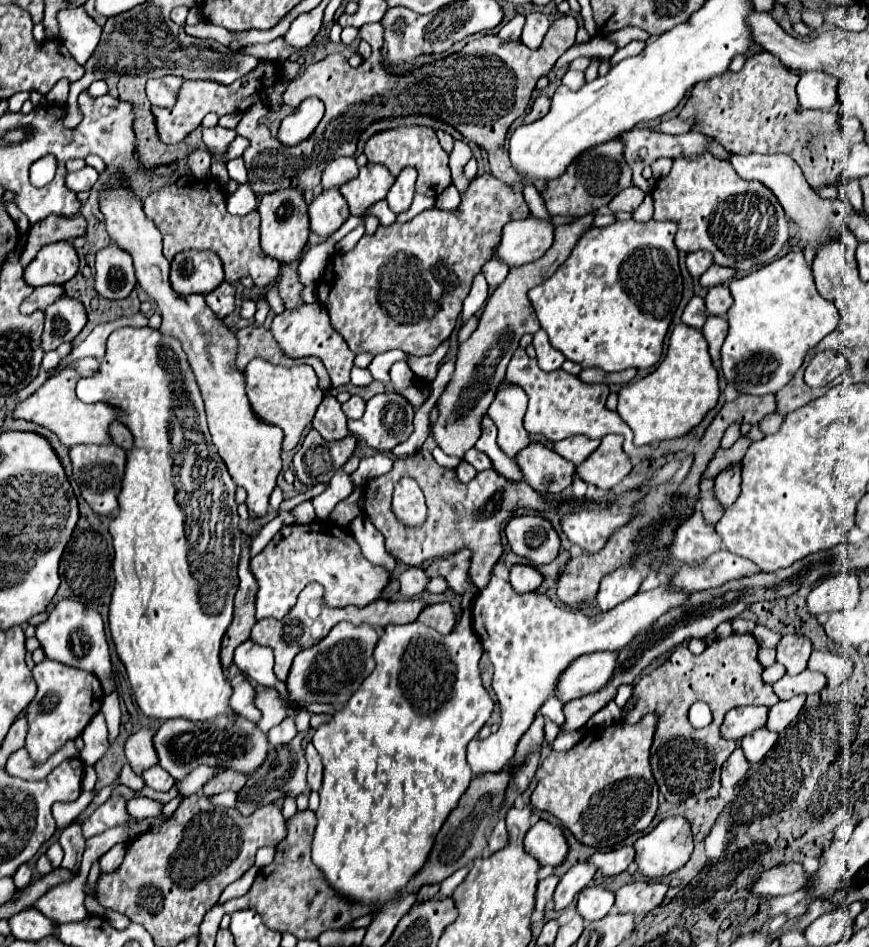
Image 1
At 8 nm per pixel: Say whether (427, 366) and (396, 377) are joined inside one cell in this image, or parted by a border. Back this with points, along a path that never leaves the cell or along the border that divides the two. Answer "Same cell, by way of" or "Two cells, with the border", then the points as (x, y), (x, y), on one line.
Two cells, with the border (405, 361), (407, 362), (409, 369), (411, 369), (412, 374), (415, 374), (417, 377), (419, 377), (419, 379), (422, 379), (424, 382)

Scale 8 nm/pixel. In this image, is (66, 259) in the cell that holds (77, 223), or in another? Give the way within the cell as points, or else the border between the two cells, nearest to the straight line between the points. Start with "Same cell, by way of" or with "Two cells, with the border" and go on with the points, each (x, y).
Two cells, with the border (24, 268), (35, 259), (43, 247), (56, 242), (71, 242)

